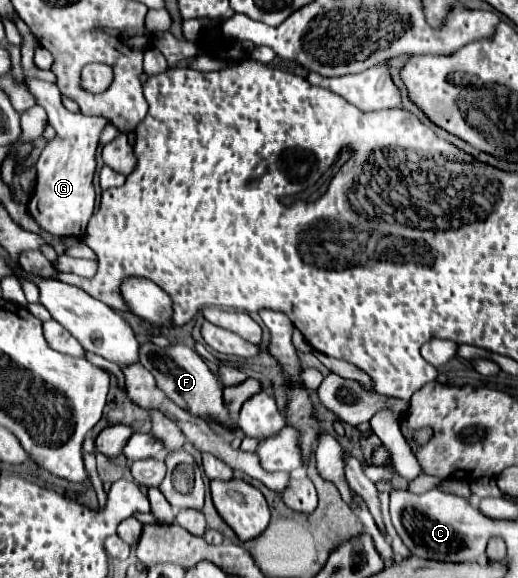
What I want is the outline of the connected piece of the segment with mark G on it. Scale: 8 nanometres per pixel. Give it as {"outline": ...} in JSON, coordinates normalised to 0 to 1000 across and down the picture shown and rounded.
{"outline":[[[68,135],[48,138],[60,152],[64,166],[71,170],[71,180],[87,187],[95,201],[95,215],[106,221],[106,239],[91,249],[91,256],[79,263],[68,291],[71,291],[71,311],[68,311],[68,332],[56,343],[52,363],[64,374],[64,381],[102,408],[145,408],[160,412],[168,384],[183,360],[183,325],[180,325],[180,301],[183,301],[183,260],[187,260],[187,239],[195,225],[207,218],[207,208],[195,208],[191,201],[156,201],[133,194],[118,180],[118,159],[110,145],[79,142]]]}

